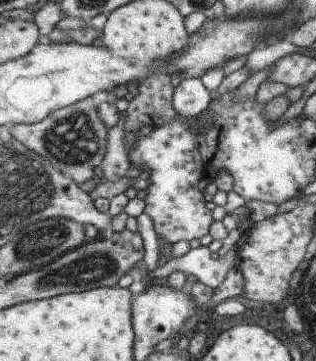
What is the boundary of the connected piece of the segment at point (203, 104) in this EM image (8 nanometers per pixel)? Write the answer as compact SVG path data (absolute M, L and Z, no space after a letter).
M181 80L175 90L175 110L185 120L195 120L203 116L211 108L211 90L203 84L203 80Z

